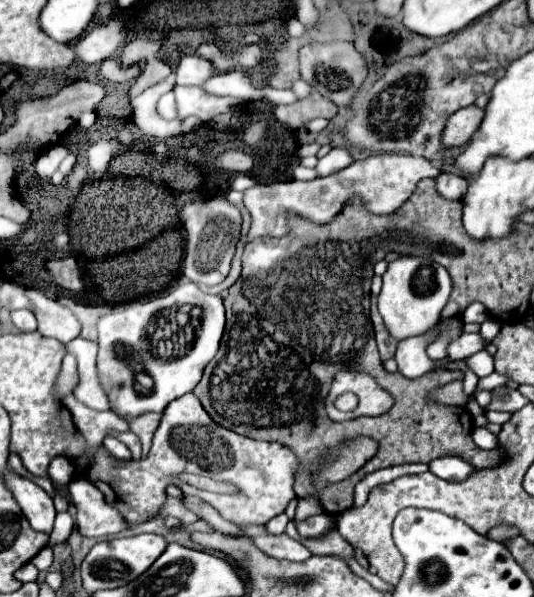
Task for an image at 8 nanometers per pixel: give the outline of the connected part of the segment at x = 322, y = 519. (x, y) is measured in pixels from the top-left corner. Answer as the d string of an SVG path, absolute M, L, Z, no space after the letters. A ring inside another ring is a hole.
M320 513L320 515L314 515L310 519L304 519L304 521L296 521L296 529L302 537L318 537L322 533L326 533L330 529L330 517L326 513Z

